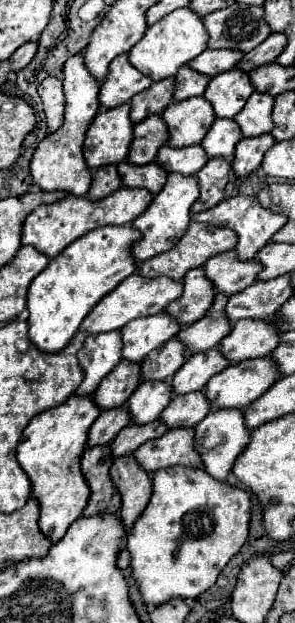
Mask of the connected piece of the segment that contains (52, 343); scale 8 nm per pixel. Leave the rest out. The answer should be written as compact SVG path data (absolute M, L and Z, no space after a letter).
M130 223L122 227L98 227L70 243L66 251L50 259L48 267L34 277L26 305L30 311L28 337L40 351L54 353L66 347L92 307L136 271L138 265L130 249L140 235Z

